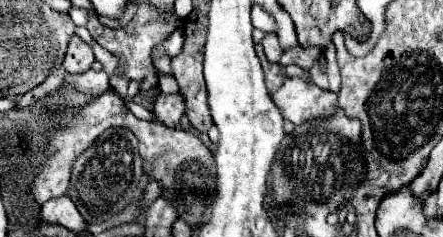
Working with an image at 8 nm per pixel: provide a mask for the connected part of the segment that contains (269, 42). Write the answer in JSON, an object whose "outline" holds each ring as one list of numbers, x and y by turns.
{"outline":[[265,35,265,39,263,39,263,49,265,49,267,59,273,61,273,63,277,63,279,57,283,55,283,49,281,49,281,45,279,45,279,41,277,41,275,35]]}

